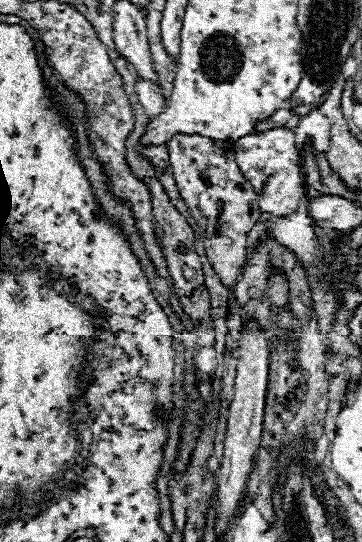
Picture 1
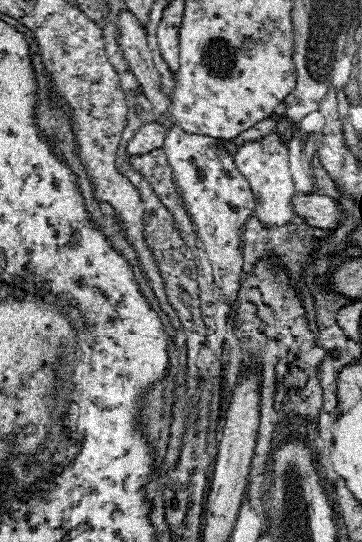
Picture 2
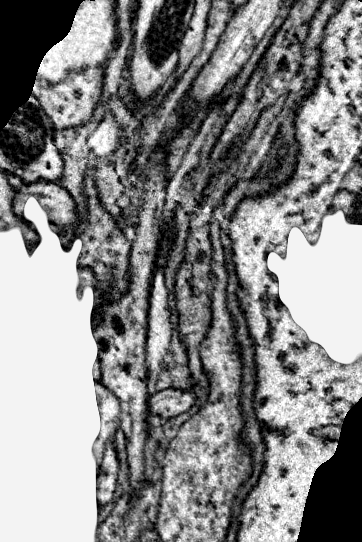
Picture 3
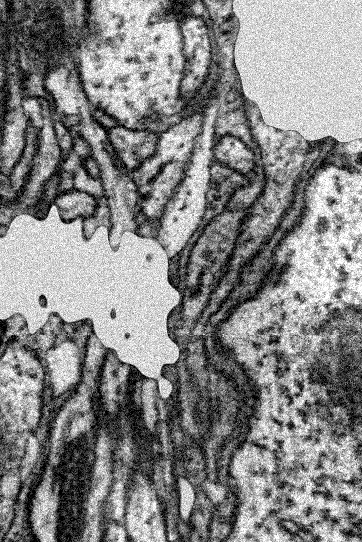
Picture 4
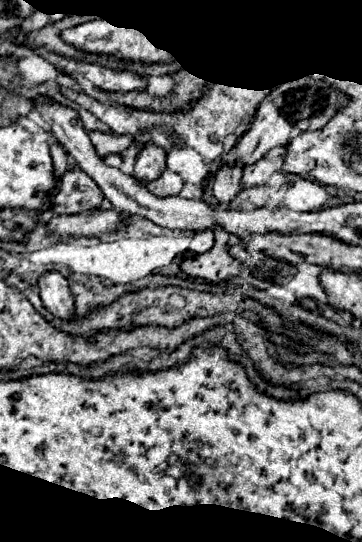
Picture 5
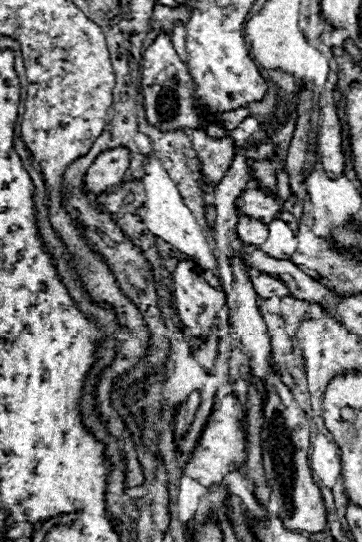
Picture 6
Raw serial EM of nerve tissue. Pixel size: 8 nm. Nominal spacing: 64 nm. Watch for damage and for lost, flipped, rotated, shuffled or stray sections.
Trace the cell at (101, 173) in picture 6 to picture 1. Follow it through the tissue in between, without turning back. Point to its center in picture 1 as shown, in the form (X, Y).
(240, 60)

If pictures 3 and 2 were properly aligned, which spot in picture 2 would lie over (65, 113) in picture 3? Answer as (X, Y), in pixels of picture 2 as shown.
(351, 369)

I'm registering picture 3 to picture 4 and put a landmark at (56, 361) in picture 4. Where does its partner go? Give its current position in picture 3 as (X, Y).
(104, 139)

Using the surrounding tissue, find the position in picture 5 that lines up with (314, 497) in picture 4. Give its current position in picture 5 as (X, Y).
(350, 473)

